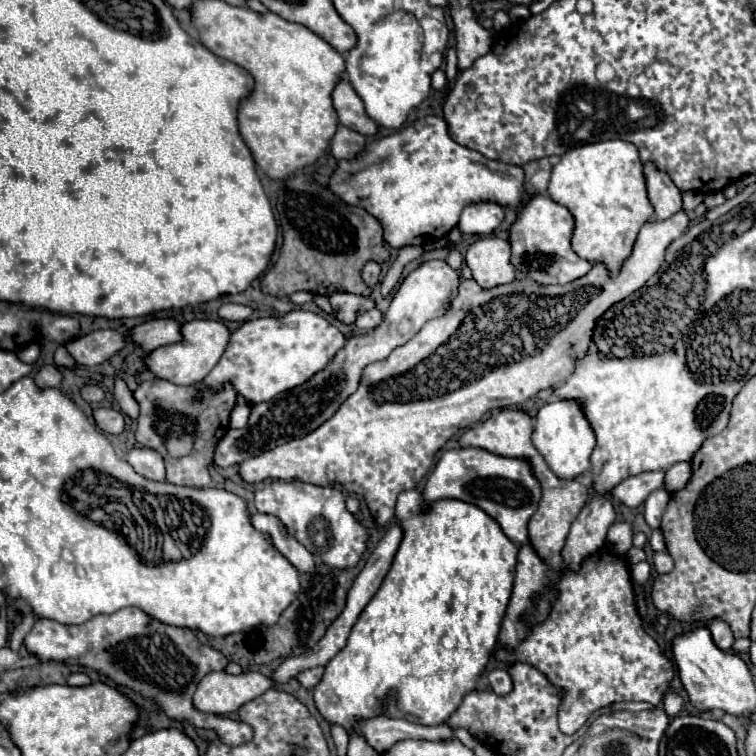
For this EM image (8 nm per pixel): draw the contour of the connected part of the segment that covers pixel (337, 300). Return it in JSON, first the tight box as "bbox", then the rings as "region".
{"bbox":[330,293,374,325],"region":[[[332,293],[330,295],[330,303],[338,313],[338,321],[350,325],[356,321],[356,313],[358,311],[366,311],[374,307],[374,301],[368,297],[360,297],[360,295],[352,295],[352,293]]]}

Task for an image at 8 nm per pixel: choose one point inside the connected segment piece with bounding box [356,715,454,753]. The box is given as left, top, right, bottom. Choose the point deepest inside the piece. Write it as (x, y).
(381, 732)

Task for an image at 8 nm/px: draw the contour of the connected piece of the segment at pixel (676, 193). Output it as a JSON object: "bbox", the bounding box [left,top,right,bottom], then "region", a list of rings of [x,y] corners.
{"bbox":[644,163,682,221],"region":[[[644,163],[644,175],[648,185],[648,197],[654,205],[654,217],[658,221],[670,219],[682,211],[682,193],[666,173],[660,173],[652,163]]]}

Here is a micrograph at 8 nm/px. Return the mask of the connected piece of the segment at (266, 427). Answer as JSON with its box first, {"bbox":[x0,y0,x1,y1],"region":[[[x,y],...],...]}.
{"bbox":[214,261,460,467],"region":[[[446,261],[422,263],[402,281],[380,327],[376,327],[372,333],[350,337],[344,343],[344,347],[332,357],[332,361],[314,377],[310,377],[306,383],[290,391],[284,391],[266,403],[252,405],[248,425],[244,429],[230,429],[220,439],[214,453],[214,465],[216,467],[240,465],[244,459],[256,457],[264,451],[270,451],[292,439],[302,439],[304,435],[312,433],[316,427],[328,421],[338,411],[338,407],[358,389],[360,373],[368,363],[386,359],[396,347],[408,343],[408,339],[412,339],[426,321],[436,319],[444,315],[444,311],[448,311],[450,301],[456,297],[458,285],[460,275],[452,267],[448,267]]]}

